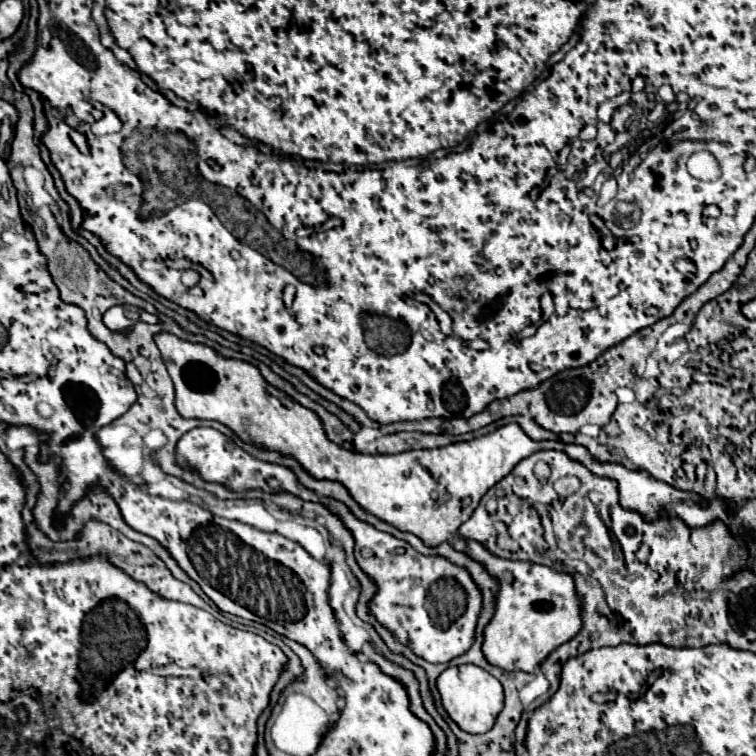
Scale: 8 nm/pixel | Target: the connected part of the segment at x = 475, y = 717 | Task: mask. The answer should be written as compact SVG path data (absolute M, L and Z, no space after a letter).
M476 665L448 667L438 679L438 689L440 689L442 703L444 703L444 709L448 711L450 719L456 721L462 729L466 729L470 733L488 731L494 725L494 721L504 705L504 693L502 693L500 681Z

